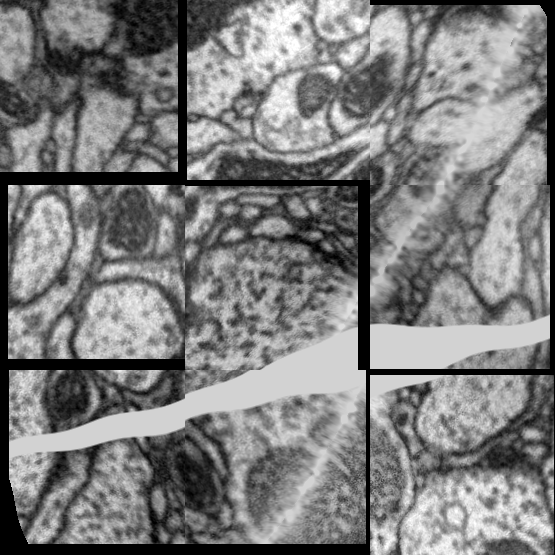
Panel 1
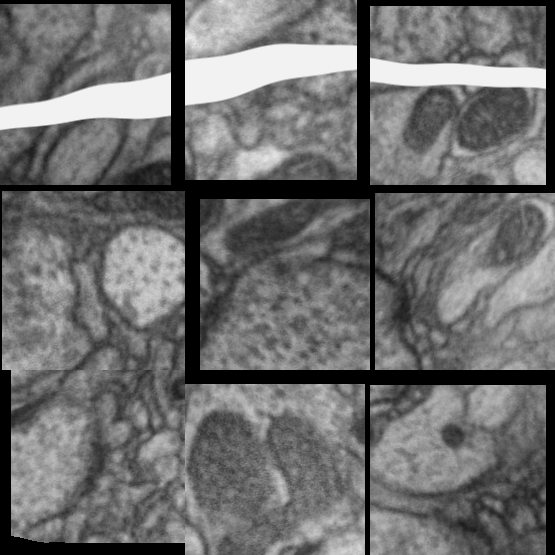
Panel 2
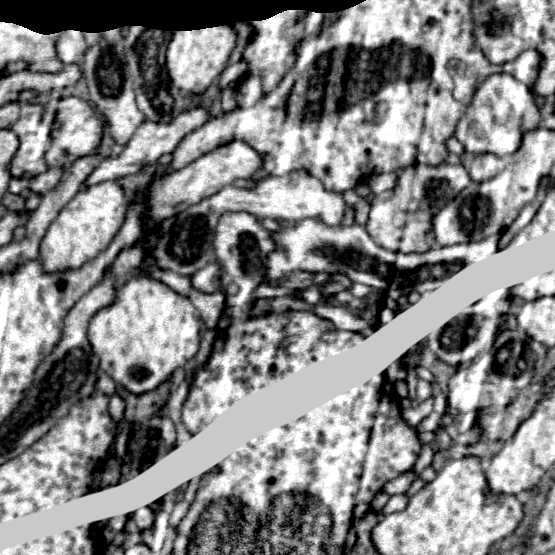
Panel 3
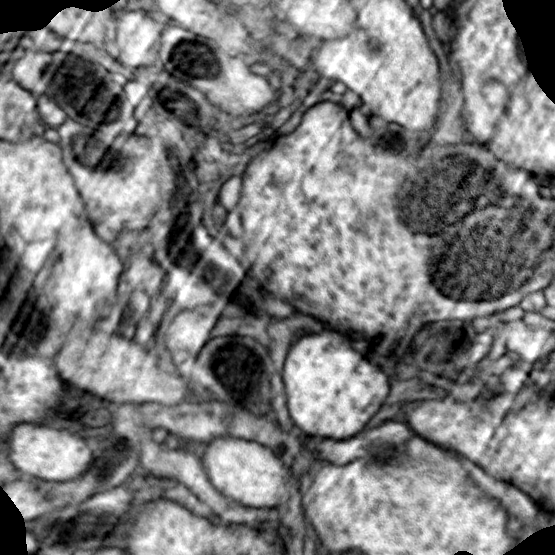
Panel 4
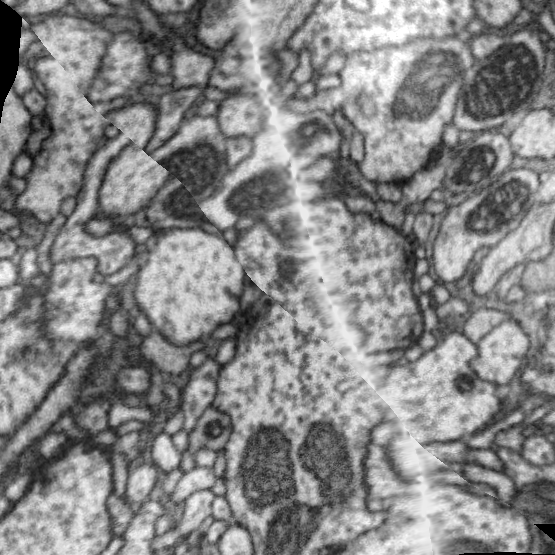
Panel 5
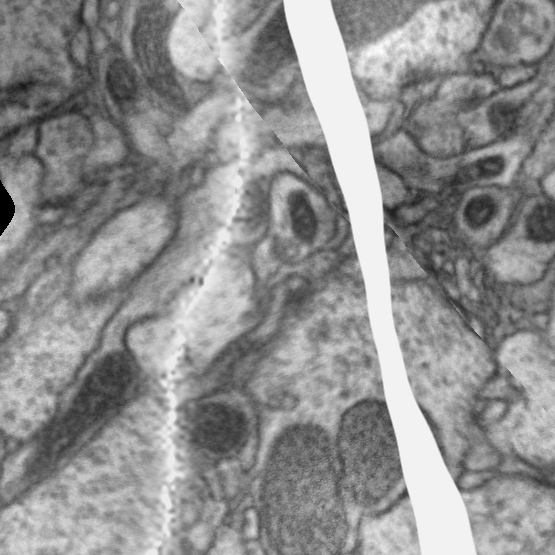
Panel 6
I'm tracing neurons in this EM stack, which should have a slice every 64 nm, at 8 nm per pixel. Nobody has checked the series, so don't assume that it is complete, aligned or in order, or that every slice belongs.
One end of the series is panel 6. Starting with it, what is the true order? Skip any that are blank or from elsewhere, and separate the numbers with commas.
6, 3, 1, 4, 2, 5

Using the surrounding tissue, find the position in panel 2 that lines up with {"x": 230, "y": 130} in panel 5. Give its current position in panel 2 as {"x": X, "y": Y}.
{"x": 198, "y": 143}

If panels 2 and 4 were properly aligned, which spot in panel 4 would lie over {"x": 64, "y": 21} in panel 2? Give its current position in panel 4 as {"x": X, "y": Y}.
{"x": 169, "y": 529}

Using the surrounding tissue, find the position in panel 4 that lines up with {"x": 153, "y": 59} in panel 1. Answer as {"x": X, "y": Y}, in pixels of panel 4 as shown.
{"x": 63, "y": 325}

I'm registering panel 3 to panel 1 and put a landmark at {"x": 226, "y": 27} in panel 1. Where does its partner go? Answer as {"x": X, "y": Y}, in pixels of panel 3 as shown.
{"x": 375, "y": 96}

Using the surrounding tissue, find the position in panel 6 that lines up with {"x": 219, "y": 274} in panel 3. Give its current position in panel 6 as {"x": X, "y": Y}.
{"x": 279, "y": 239}

